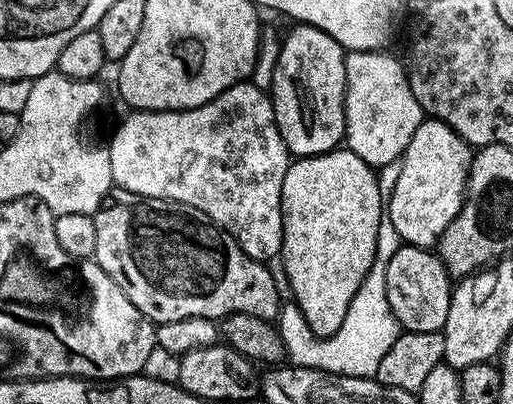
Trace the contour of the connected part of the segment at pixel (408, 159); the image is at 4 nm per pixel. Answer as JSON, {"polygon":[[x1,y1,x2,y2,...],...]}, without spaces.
{"polygon":[[427,117,416,128,412,144,408,144,397,167,394,187,388,190,388,216,405,245,433,247,444,228,456,220,466,198,466,181,474,155,472,147,439,118]]}

